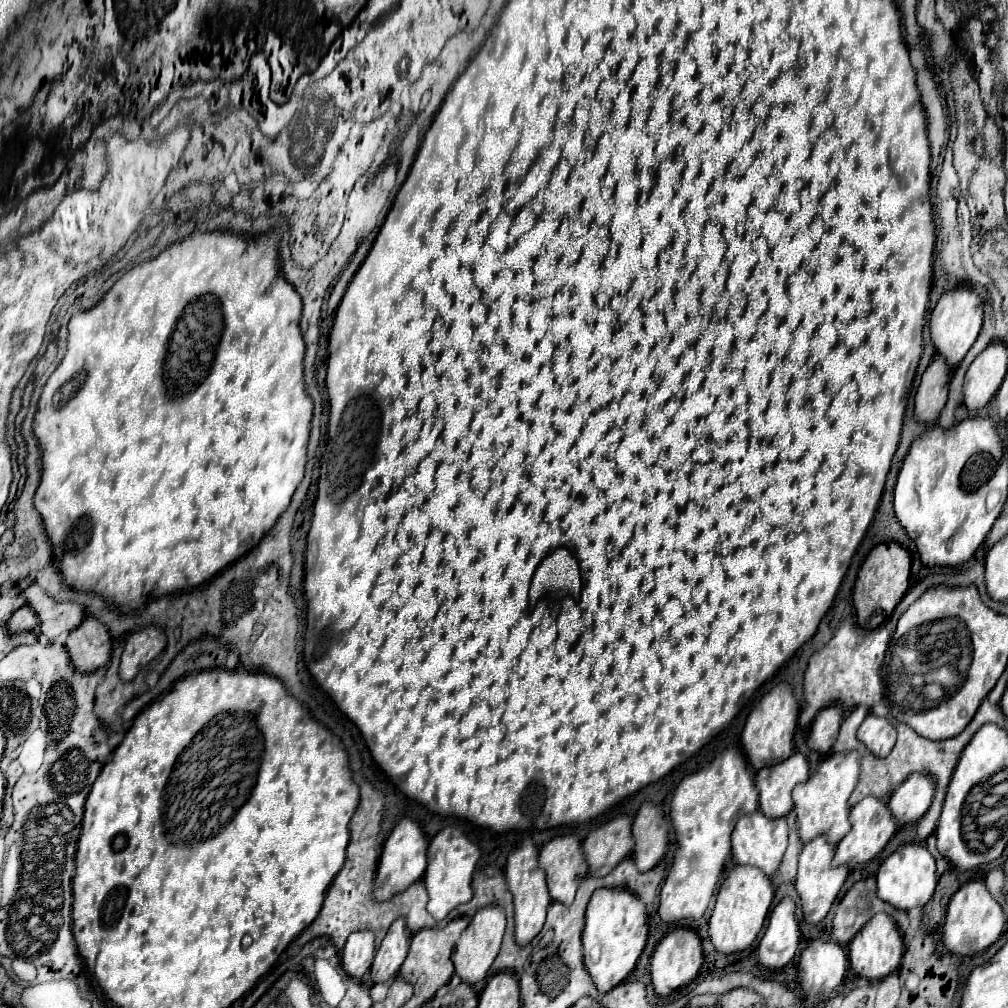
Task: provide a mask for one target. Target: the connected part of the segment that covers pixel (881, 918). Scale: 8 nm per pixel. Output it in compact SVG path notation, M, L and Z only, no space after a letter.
M877 914L851 940L851 944L849 944L849 964L851 964L851 970L859 978L865 978L865 980L871 980L871 982L879 982L885 976L889 976L895 970L899 970L903 952L905 952L905 944L903 944L903 936L901 936L897 924L887 914Z

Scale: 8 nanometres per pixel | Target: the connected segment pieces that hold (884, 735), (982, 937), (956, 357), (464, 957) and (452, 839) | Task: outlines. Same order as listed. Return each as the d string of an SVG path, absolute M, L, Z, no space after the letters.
M869 714L857 730L857 740L875 758L885 758L895 746L895 728L885 718Z
M983 882L963 884L949 900L945 924L943 924L943 944L949 952L959 956L973 956L989 948L1005 930L1005 914L995 898L989 894Z
M967 286L951 290L947 294L943 294L935 306L935 310L931 312L929 318L929 328L931 328L931 340L933 346L937 350L939 356L943 356L947 360L949 368L955 368L961 364L963 356L969 352L969 348L973 346L973 342L979 336L983 324L983 308L981 308L981 298Z
M487 906L481 908L475 918L471 920L471 924L467 926L467 930L461 934L461 938L455 944L455 952L453 952L453 964L455 964L455 974L467 982L467 984L477 984L479 980L483 980L493 964L493 960L499 954L501 948L501 938L505 932L505 914L499 906Z
M453 826L443 828L431 840L429 852L427 852L427 870L425 870L423 880L425 880L425 888L429 892L427 910L437 922L441 922L459 904L465 904L471 900L471 896L473 896L471 878L473 878L477 860L479 860L479 848L463 832L459 832Z

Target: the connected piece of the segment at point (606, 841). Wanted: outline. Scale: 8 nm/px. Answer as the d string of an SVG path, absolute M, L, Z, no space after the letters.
M617 816L597 830L591 830L583 842L585 860L589 866L589 876L603 878L615 864L627 858L633 850L631 818Z

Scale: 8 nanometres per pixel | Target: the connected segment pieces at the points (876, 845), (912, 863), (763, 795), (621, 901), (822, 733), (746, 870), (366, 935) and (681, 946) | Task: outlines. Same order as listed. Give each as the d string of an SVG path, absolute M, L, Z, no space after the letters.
M865 798L861 800L853 810L851 810L851 830L849 834L839 842L837 850L835 850L835 858L833 864L835 866L847 866L849 870L853 870L857 864L865 864L871 862L891 840L891 836L897 832L897 822L889 812L889 806L885 800L879 798Z
M903 844L899 846L879 868L877 872L877 896L899 908L899 910L911 910L911 908L923 908L935 894L937 886L937 872L935 872L935 858L927 850L925 844Z
M795 752L781 764L763 768L755 776L755 786L759 792L759 810L767 818L781 818L793 808L791 790L809 778L807 758Z
M621 888L597 890L587 906L583 930L585 968L599 992L609 992L621 984L635 968L647 942L647 914L639 896Z
M837 704L823 708L817 714L817 718L813 720L813 726L811 726L811 732L809 732L809 738L807 738L809 750L819 752L823 756L829 754L833 742L837 740L841 722L843 722L843 712Z
M735 866L721 884L713 914L709 918L709 938L715 950L721 954L737 954L749 948L763 928L773 896L775 888L771 878L767 878L759 868Z
M353 932L343 948L341 964L343 970L351 976L361 980L365 972L371 968L371 960L375 956L375 936L373 932Z
M673 928L655 948L655 954L651 958L651 980L653 980L653 988L655 994L659 996L669 996L673 990L691 984L697 974L699 968L703 964L703 948L701 948L701 938L695 930L687 930L687 928Z

